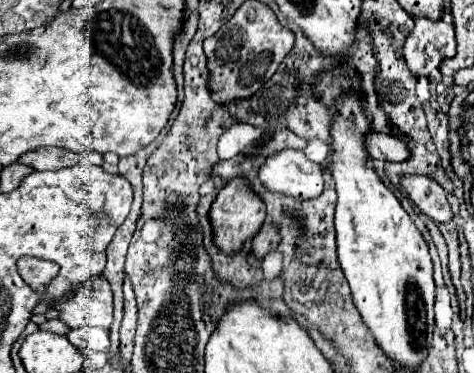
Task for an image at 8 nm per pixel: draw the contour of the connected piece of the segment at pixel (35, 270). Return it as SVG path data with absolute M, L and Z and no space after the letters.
M21 257L17 261L17 271L29 287L43 293L47 283L57 275L59 267L53 261L45 261L45 259L37 259L37 257Z

